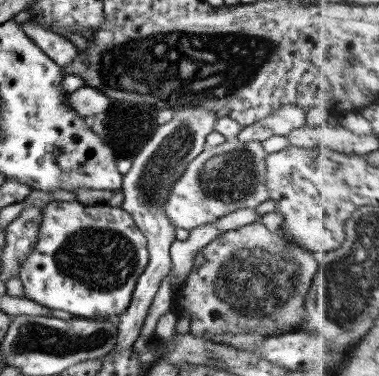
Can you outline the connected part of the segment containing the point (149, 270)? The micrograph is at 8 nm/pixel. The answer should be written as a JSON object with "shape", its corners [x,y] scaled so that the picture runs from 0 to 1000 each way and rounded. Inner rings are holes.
{"shape":[[[520,282],[462,293],[451,319],[409,340],[398,378],[383,380],[367,407],[346,420],[346,447],[322,465],[314,505],[325,516],[325,532],[317,551],[343,569],[359,604],[383,625],[391,694],[348,771],[340,814],[311,840],[306,907],[285,941],[306,941],[348,920],[369,891],[369,872],[404,785],[430,737],[449,723],[449,665],[451,652],[464,641],[462,604],[446,577],[438,577],[427,548],[454,489],[488,455],[491,436],[538,396],[541,362],[562,346],[570,327],[565,303],[567,298],[546,298]]]}

